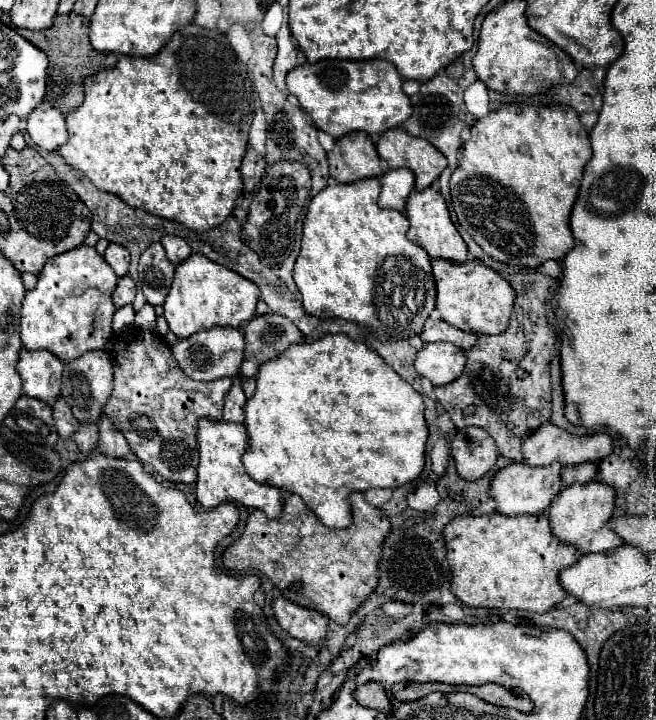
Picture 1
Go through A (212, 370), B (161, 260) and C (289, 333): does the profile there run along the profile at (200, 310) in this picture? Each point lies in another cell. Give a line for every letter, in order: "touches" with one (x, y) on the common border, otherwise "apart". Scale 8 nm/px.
A: touches (211, 327)
B: touches (170, 284)
C: touches (247, 321)

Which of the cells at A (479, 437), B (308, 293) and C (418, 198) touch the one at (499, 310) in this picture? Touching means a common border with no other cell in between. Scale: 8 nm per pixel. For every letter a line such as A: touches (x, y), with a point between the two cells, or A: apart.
A: apart
B: touches (434, 283)
C: touches (450, 260)

